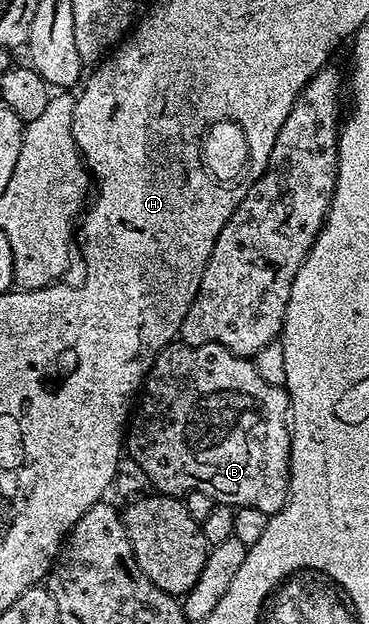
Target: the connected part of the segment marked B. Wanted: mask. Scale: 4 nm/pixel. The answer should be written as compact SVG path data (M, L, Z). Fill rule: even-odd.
M207 341L204 345L185 345L173 343L165 347L154 359L150 371L144 377L144 383L140 386L138 400L134 405L134 412L130 417L130 424L126 429L126 453L146 471L151 488L157 494L169 497L183 498L185 493L194 491L206 491L215 501L221 505L233 507L258 507L258 511L266 514L274 514L288 501L288 480L290 479L290 443L292 442L292 430L290 428L290 410L288 408L288 391L279 385L266 383L262 375L258 375L255 360L240 357L231 353L226 347L222 347L213 341Z

